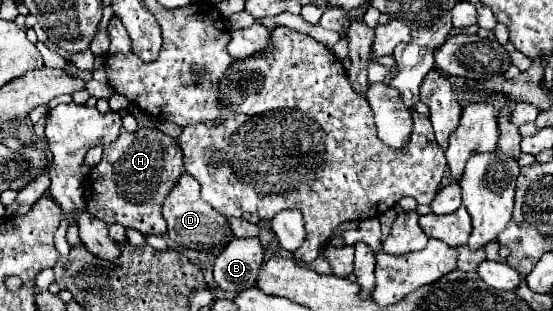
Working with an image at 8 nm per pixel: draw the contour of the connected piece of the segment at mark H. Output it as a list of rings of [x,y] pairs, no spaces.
[[[122,129],[118,141],[104,147],[104,157],[84,181],[86,211],[106,225],[120,223],[144,235],[166,235],[162,203],[184,171],[182,149],[176,139],[160,129],[138,129],[128,133]]]

